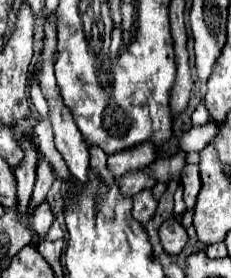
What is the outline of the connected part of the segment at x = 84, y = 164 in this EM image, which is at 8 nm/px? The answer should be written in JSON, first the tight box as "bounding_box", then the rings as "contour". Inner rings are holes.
{"bounding_box":[41,22,89,184],"contour":[[[45,22],[45,46],[43,46],[43,56],[45,56],[45,64],[43,64],[43,72],[41,72],[41,88],[43,94],[47,98],[49,104],[49,116],[51,116],[51,124],[53,124],[53,132],[55,132],[55,148],[61,152],[65,164],[69,166],[73,178],[77,178],[77,182],[87,184],[89,182],[89,150],[87,144],[83,142],[83,136],[79,132],[79,128],[75,126],[75,120],[69,112],[67,106],[63,106],[61,96],[57,96],[57,84],[55,84],[55,72],[53,72],[53,52],[55,52],[55,40],[57,40],[57,32],[55,32],[55,22]]]}

